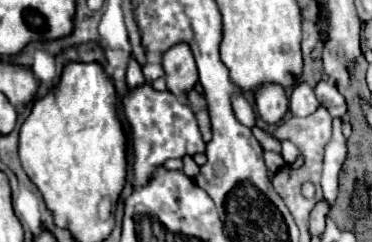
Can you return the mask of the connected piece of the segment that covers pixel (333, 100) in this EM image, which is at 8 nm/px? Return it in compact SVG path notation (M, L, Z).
M319 81L315 87L315 95L317 95L321 107L325 107L331 113L331 117L343 117L347 113L345 97L339 93L335 83Z

